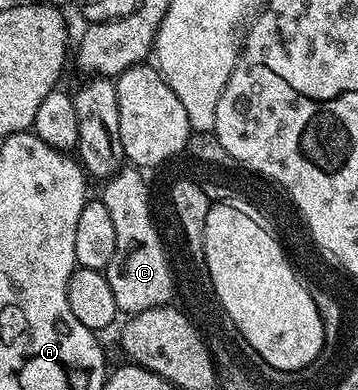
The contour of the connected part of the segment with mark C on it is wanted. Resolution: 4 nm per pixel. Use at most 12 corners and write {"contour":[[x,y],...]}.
{"contour":[[140,170],[104,180],[115,225],[107,285],[118,312],[174,298],[174,268]]}

